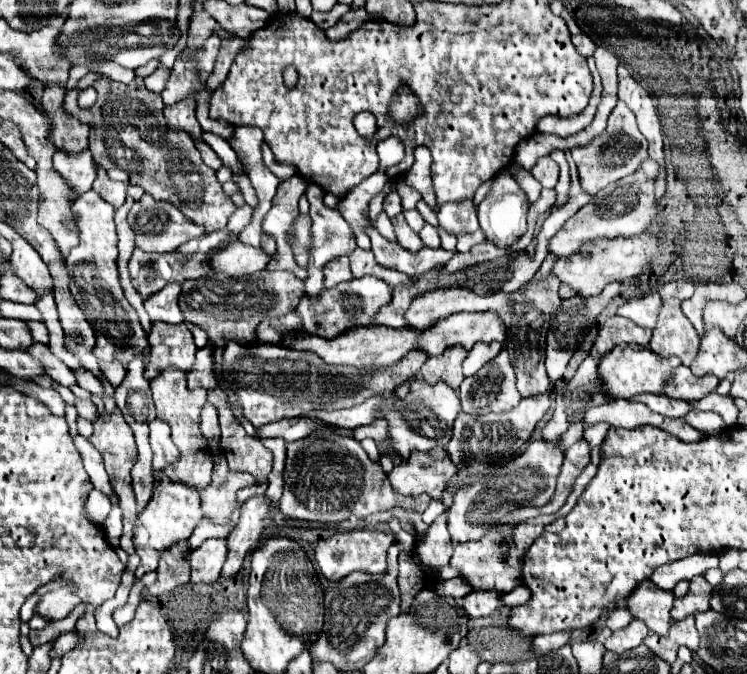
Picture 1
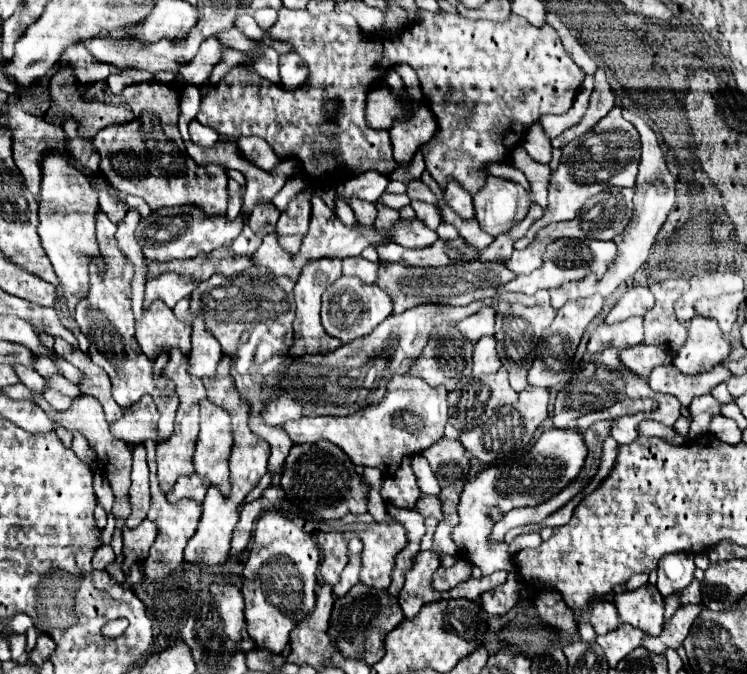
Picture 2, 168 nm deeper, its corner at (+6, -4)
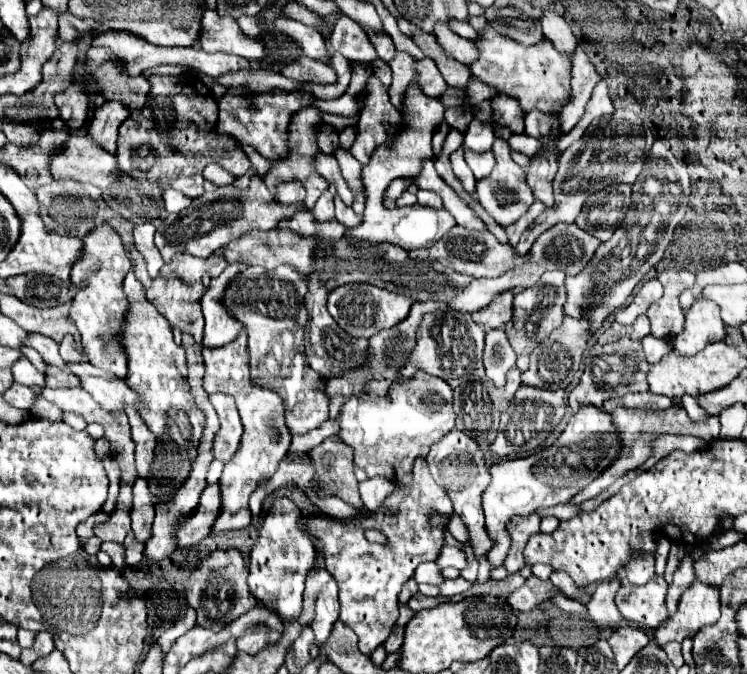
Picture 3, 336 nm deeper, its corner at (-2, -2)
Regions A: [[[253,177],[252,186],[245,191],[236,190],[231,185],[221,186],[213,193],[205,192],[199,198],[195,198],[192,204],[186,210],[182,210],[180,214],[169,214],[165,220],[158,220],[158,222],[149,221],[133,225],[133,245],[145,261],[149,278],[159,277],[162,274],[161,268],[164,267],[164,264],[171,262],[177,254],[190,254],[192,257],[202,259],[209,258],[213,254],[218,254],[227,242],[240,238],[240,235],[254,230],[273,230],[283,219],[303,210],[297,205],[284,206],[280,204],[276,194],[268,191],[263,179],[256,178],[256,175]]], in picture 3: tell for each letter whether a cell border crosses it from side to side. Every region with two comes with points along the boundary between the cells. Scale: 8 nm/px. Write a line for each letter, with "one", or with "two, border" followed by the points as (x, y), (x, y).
A: two, border (156, 222), (153, 242), (165, 262)

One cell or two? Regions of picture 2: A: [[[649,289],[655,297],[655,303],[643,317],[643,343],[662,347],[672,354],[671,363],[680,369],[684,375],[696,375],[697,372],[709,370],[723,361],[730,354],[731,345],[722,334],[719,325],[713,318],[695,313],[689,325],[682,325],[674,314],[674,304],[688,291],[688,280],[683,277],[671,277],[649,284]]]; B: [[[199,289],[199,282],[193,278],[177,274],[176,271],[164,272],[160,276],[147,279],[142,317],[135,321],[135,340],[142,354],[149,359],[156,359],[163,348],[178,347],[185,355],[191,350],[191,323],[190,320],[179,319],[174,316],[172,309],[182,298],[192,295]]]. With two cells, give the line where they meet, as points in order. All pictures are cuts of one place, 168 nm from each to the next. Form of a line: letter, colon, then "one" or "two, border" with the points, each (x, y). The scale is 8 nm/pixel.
A: two, border (686, 326), (686, 337), (683, 344), (672, 354)
B: two, border (171, 309), (164, 302), (155, 300), (144, 310)

